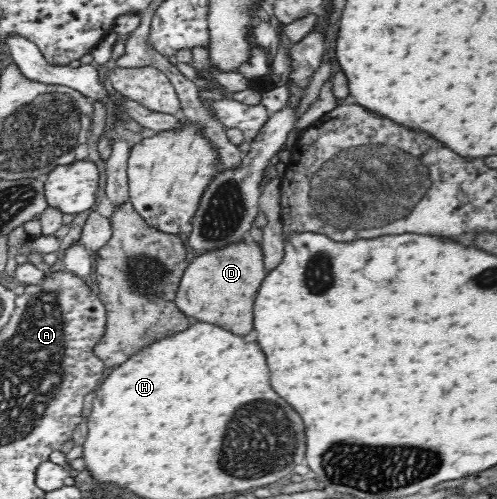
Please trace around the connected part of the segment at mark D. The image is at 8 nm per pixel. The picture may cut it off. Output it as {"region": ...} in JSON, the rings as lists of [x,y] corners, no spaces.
{"region":[[[250,239],[223,250],[207,252],[195,257],[185,269],[176,294],[176,306],[192,322],[219,325],[235,332],[235,336],[249,334],[253,330],[253,310],[249,308],[257,296],[257,286],[261,286],[267,274],[262,248]]]}

